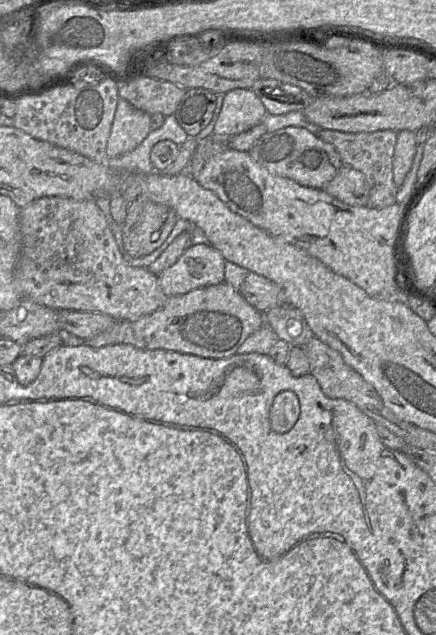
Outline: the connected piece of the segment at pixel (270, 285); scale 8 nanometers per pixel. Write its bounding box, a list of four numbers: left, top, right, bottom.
[239,272,285,313]

